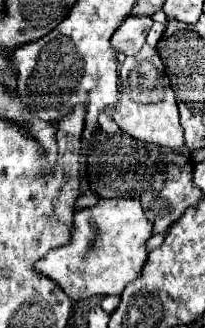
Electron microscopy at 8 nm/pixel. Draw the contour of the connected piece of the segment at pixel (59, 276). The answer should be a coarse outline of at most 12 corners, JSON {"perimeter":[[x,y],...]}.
{"perimeter":[[133,199],[75,213],[35,273],[69,299],[121,295],[151,221]]}

